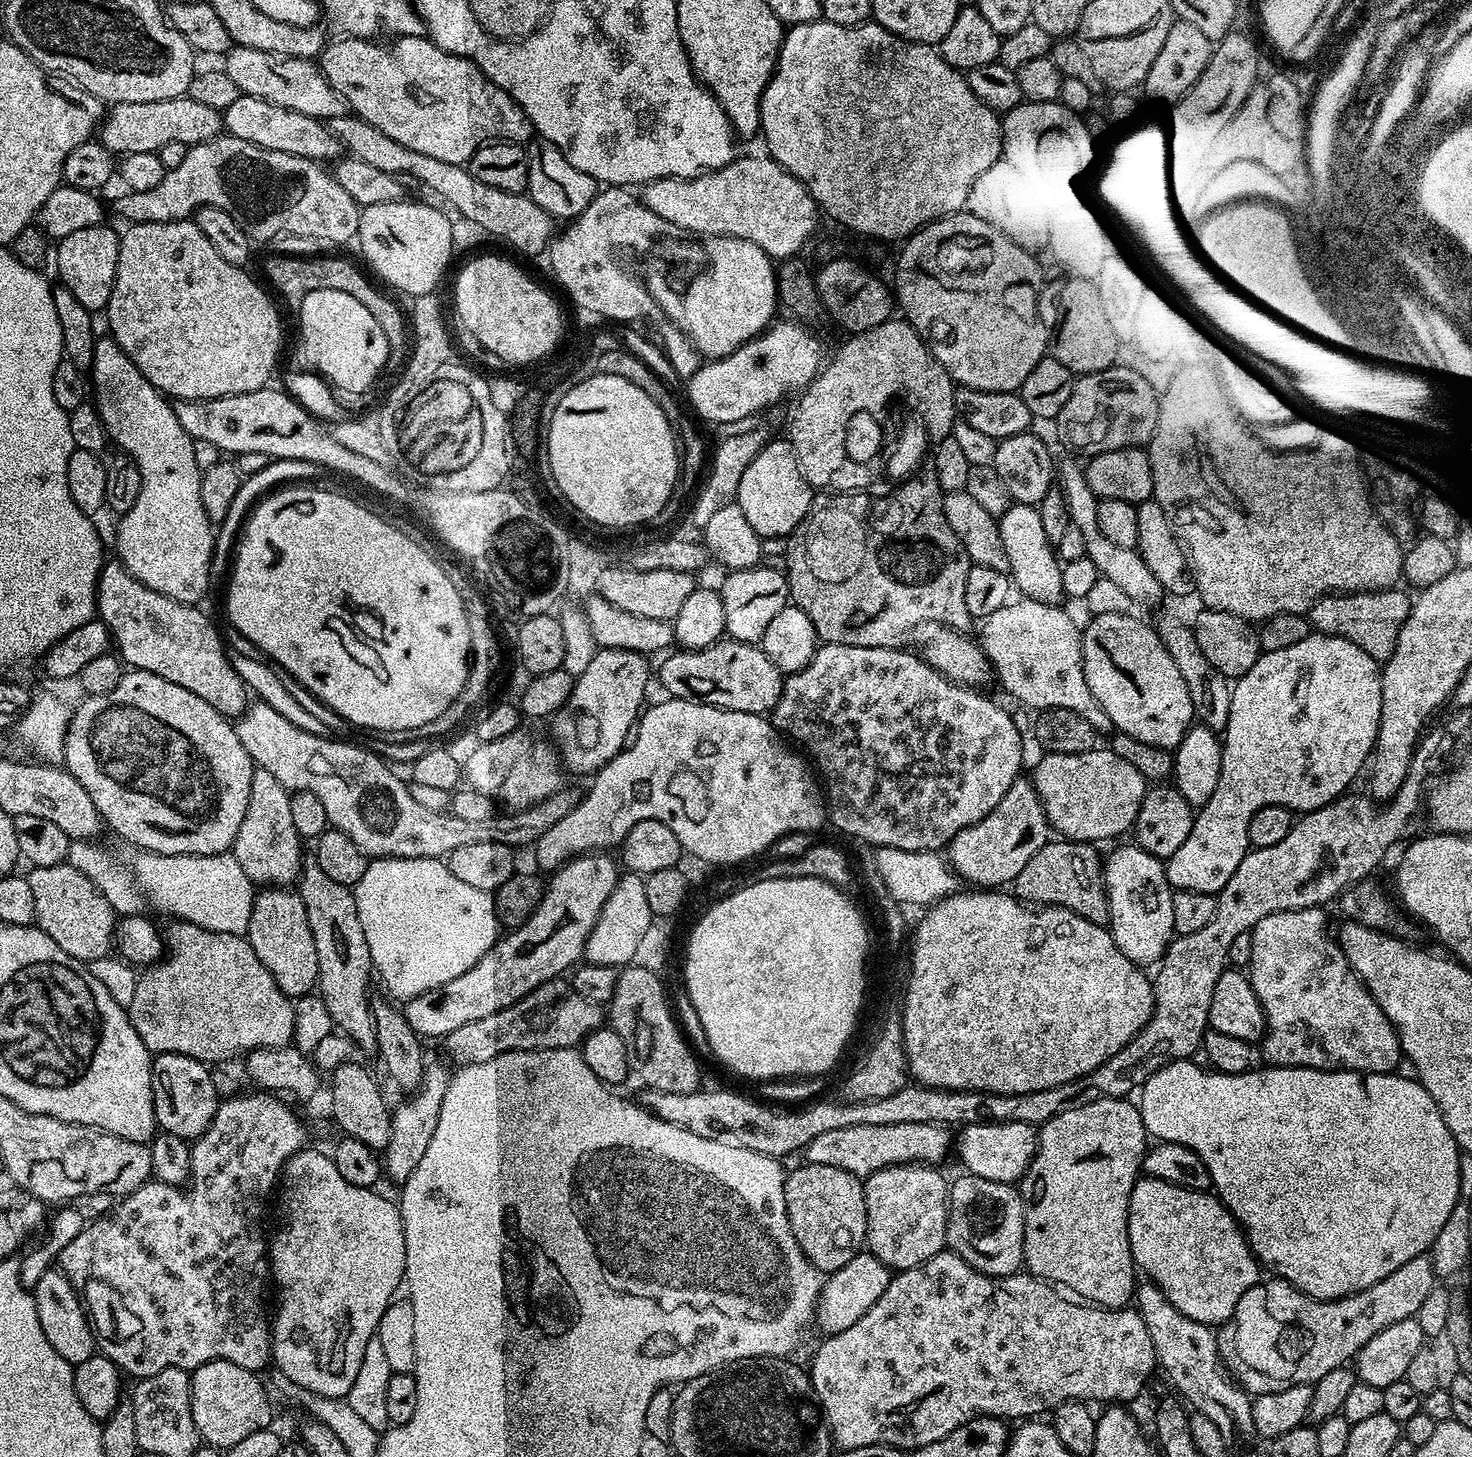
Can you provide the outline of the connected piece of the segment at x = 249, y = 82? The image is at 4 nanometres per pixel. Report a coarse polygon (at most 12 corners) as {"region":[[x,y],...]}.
{"region":[[228,49],[245,96],[329,121],[344,100],[307,55]]}

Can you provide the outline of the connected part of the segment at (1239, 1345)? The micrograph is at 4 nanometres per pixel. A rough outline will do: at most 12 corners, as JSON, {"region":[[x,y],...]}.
{"region":[[1427,1255],[1341,1300],[1242,1294],[1216,1345],[1253,1397],[1316,1383],[1415,1317]]}

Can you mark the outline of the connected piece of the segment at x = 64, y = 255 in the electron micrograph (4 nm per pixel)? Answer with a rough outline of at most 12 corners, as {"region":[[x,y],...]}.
{"region":[[99,224],[54,248],[59,283],[107,309],[121,233]]}

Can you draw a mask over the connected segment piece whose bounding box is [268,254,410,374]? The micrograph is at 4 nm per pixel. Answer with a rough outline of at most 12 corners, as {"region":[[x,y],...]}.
{"region":[[272,254],[268,280],[298,306],[314,290],[358,298],[382,326],[387,371],[403,373],[406,316],[354,265]]}

